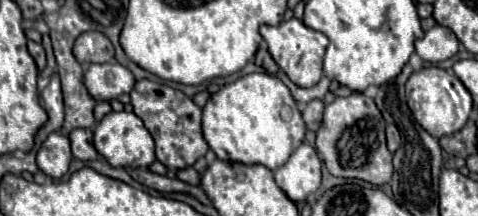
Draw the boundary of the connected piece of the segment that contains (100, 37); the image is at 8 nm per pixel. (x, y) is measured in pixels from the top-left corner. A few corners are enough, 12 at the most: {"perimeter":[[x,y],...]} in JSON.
{"perimeter":[[101,31],[75,41],[79,63],[113,61],[113,43]]}

